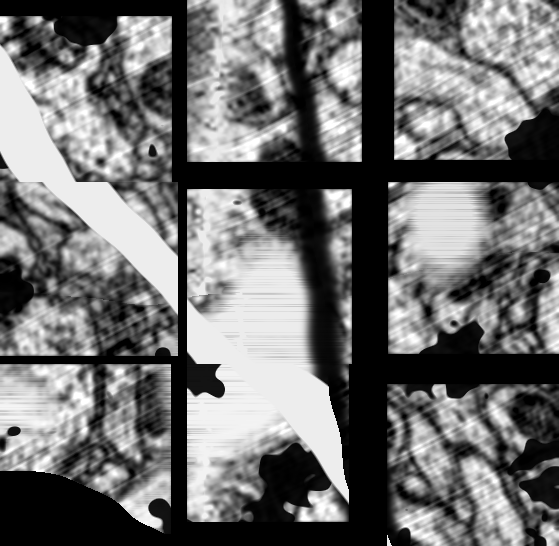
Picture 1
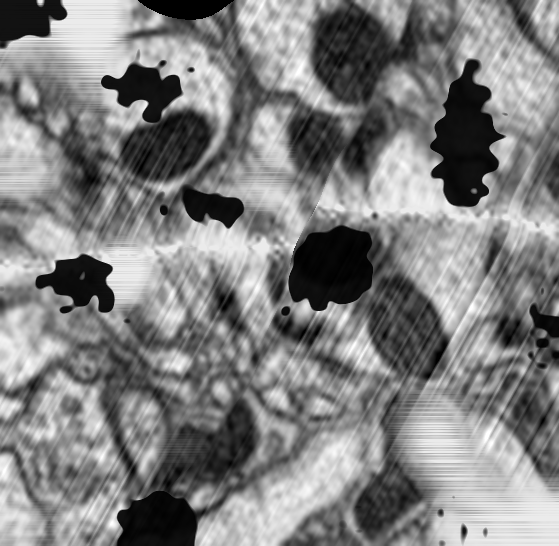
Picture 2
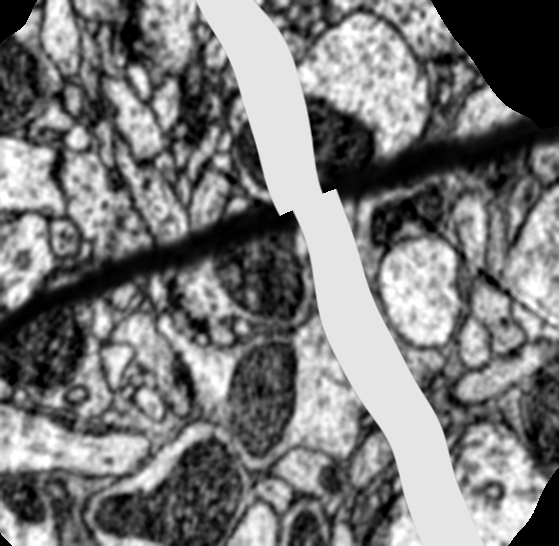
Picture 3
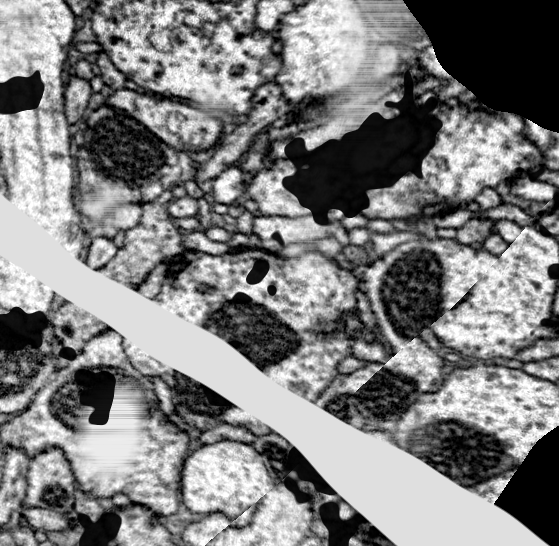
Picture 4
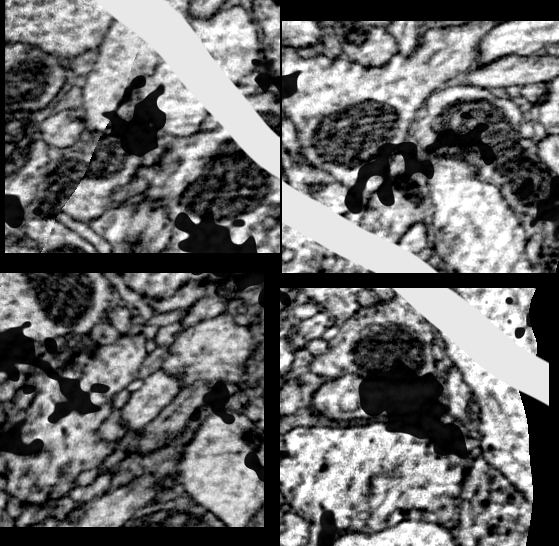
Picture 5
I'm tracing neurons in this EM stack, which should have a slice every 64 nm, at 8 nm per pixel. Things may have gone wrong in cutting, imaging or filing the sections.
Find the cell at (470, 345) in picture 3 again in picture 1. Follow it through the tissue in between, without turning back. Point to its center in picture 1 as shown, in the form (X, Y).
(428, 120)

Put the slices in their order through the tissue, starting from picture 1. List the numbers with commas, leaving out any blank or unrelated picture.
1, 5, 4, 2, 3

